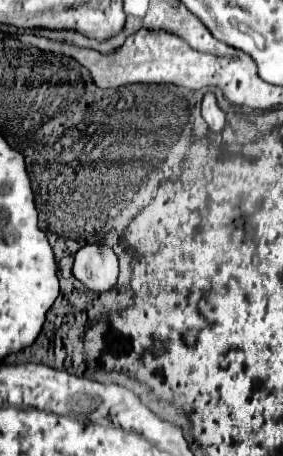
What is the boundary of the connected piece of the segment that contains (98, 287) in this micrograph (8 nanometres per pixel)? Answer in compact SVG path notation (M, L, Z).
M87 244L79 248L73 266L75 278L95 292L105 292L117 284L117 256L105 244Z

